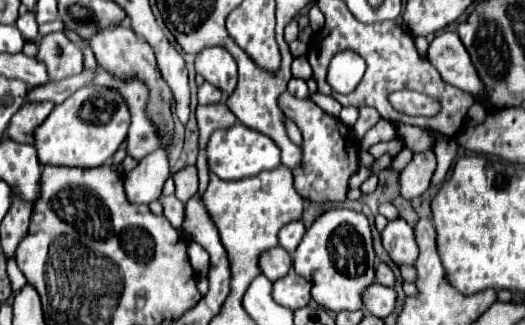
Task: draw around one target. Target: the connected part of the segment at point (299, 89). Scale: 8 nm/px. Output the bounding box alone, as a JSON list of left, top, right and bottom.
[288,78,310,98]

